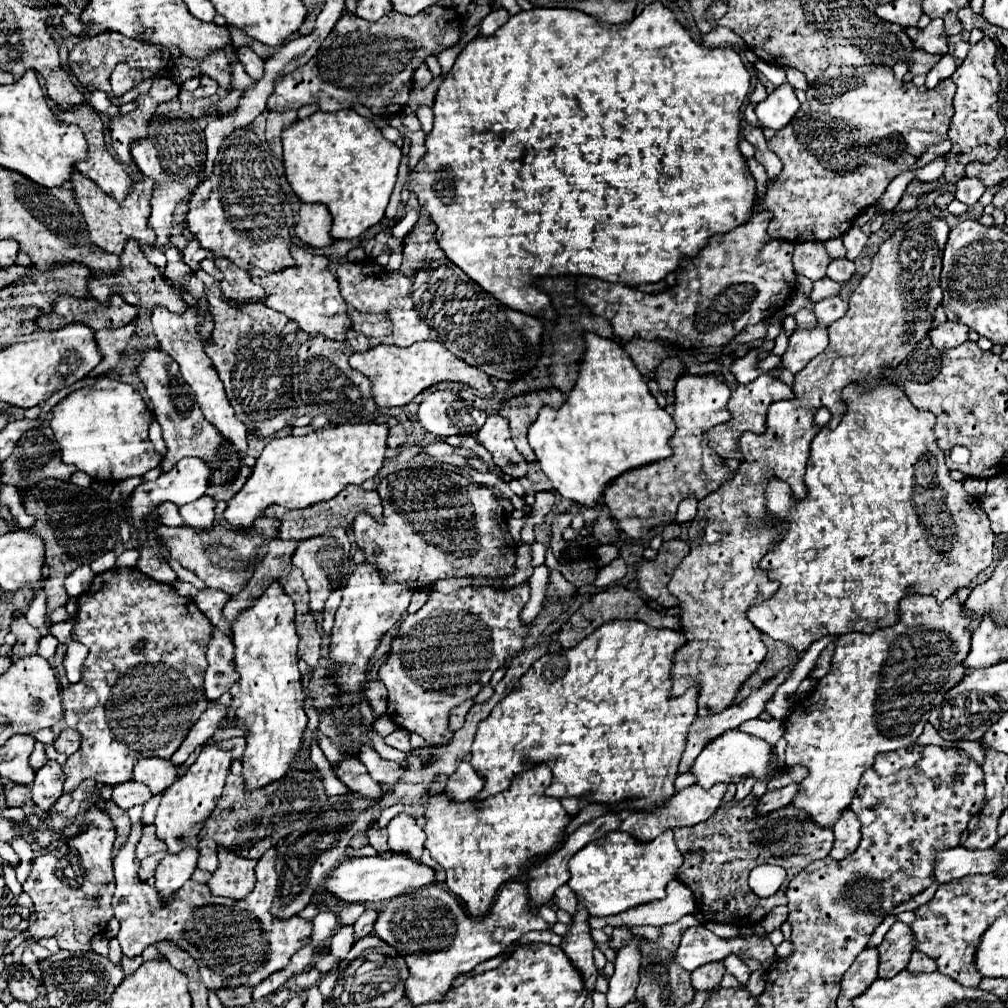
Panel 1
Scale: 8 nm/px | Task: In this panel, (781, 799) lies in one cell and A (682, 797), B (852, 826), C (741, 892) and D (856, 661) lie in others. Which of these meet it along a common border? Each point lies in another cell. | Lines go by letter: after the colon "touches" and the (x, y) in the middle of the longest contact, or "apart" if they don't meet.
A: apart
B: apart
C: touches (771, 810)
D: touches (796, 793)

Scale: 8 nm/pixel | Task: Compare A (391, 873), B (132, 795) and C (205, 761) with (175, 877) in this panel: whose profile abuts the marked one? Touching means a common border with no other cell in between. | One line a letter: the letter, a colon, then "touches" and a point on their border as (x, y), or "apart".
A: apart
B: apart
C: touches (180, 845)

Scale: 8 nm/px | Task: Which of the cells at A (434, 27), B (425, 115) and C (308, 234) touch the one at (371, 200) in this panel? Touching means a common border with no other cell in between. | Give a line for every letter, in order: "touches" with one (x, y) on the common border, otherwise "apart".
A: touches (329, 111)
B: apart
C: touches (329, 213)

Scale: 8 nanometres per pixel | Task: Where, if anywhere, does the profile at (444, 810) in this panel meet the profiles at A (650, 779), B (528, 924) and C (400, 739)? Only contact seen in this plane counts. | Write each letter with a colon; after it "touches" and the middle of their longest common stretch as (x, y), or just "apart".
A: touches (551, 778)
B: touches (466, 908)
C: apart

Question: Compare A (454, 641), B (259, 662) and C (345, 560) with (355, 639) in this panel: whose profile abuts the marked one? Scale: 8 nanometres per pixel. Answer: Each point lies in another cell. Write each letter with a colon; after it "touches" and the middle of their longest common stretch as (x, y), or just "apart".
A: touches (387, 695)
B: apart
C: touches (349, 576)

